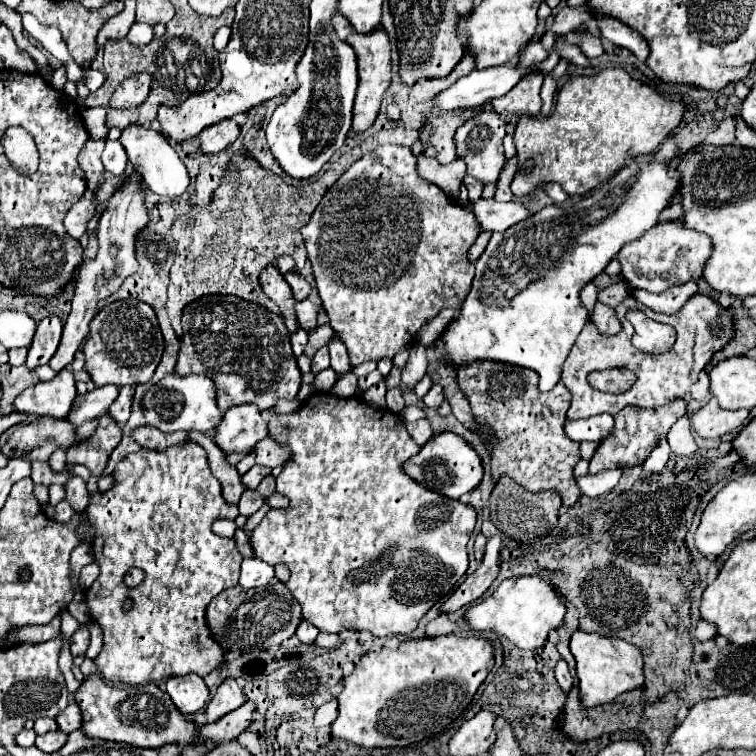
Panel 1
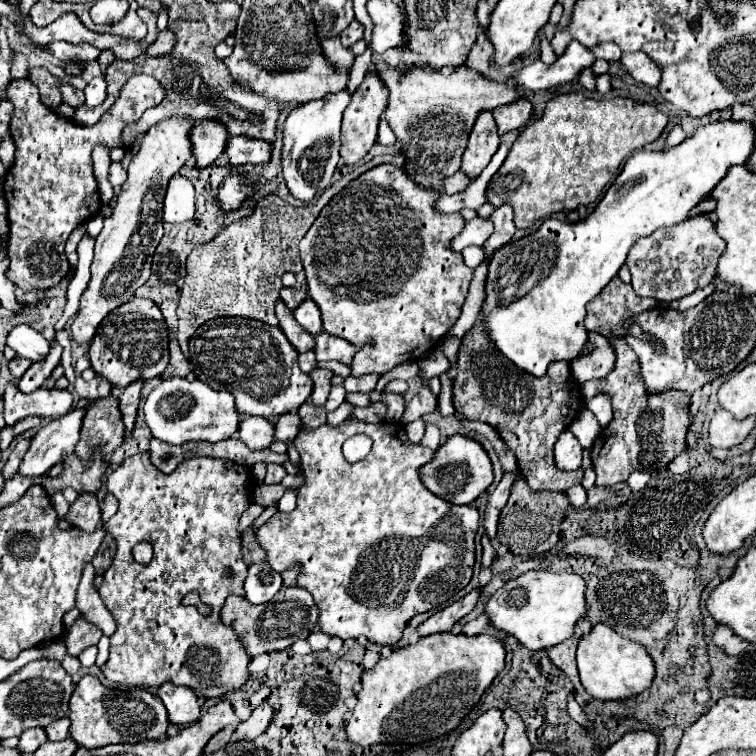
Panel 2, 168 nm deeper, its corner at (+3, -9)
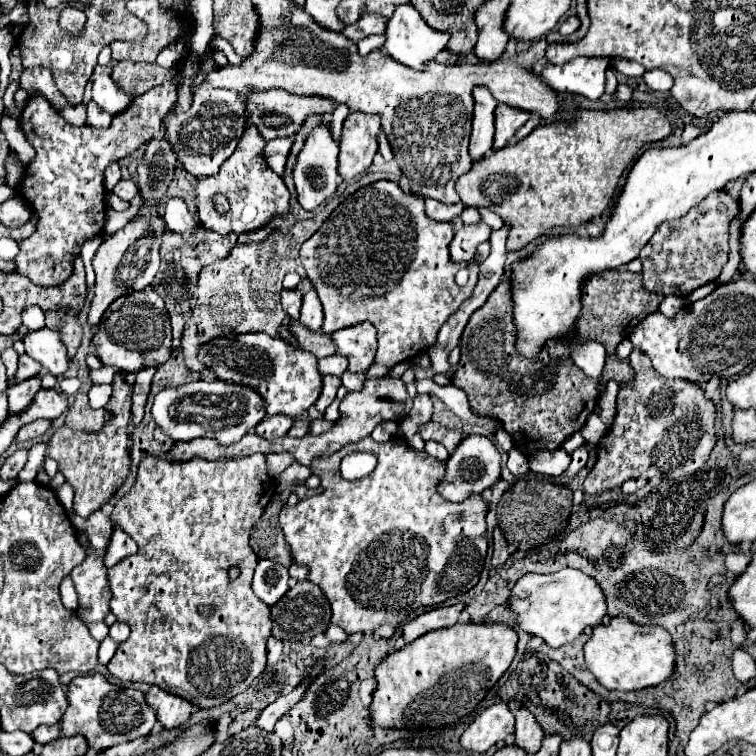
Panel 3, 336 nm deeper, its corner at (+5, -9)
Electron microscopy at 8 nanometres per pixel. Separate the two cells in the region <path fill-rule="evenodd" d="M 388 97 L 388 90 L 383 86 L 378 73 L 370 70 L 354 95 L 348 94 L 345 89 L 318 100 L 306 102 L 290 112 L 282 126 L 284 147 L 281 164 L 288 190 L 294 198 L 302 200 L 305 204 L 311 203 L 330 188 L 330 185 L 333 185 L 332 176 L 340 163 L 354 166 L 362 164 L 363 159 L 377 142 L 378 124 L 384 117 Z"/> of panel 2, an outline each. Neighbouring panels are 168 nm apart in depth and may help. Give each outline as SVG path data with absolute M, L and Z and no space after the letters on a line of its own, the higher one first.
M368 71L362 84L358 86L354 95L351 95L351 102L343 114L339 150L342 164L354 166L362 164L363 159L371 151L371 148L377 142L378 124L381 118L384 117L388 97L388 90L383 86L378 73L376 71Z
M347 90L306 102L292 110L283 123L281 164L290 194L305 204L315 201L330 188L332 176L341 163L341 128L343 114L351 102Z

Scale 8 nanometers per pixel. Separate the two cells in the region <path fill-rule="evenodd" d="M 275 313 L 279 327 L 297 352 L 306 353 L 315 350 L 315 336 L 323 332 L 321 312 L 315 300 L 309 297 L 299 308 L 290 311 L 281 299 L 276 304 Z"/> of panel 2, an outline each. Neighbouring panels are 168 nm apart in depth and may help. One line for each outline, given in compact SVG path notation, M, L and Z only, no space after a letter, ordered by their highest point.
M310 297L307 298L304 300L304 303L300 304L299 308L294 309L293 314L296 322L298 322L304 330L307 330L312 337L323 332L321 312L315 300L310 299Z
M282 299L277 302L275 313L279 320L279 327L293 348L296 348L297 352L306 353L315 350L315 337L312 337L307 330L304 330L304 328L296 322L293 311L288 309Z

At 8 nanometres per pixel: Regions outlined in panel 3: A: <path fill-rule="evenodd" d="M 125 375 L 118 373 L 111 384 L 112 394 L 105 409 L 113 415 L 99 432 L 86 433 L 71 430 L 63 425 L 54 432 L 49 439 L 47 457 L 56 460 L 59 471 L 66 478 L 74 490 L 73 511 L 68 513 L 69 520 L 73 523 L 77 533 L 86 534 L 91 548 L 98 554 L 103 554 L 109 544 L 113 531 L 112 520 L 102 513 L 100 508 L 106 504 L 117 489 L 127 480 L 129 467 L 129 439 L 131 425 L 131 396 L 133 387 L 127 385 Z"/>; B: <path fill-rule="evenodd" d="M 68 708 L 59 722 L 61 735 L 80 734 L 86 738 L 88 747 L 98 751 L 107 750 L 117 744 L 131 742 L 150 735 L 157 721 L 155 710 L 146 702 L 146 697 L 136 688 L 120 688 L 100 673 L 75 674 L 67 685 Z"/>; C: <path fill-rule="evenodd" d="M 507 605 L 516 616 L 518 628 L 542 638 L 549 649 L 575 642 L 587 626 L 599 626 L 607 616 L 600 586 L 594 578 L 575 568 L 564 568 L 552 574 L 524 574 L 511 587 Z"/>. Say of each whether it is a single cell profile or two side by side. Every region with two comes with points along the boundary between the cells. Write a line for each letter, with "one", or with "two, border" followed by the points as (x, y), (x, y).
A: two, border (99, 509), (94, 510), (88, 516), (82, 516), (73, 511)
B: one
C: one

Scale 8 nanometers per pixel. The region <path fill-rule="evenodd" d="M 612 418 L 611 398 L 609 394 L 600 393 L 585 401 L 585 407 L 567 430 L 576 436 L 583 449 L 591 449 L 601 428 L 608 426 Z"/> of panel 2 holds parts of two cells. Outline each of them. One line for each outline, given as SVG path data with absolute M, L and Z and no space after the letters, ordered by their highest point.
M600 393L593 398L585 401L585 407L592 412L592 415L596 417L597 423L601 428L608 426L613 418L613 407L611 406L611 398L609 394Z
M583 407L579 416L576 417L576 420L572 422L572 425L567 430L570 430L570 433L576 436L583 449L591 449L594 440L601 432L601 426L597 423L597 419L592 415L592 412L587 407Z

